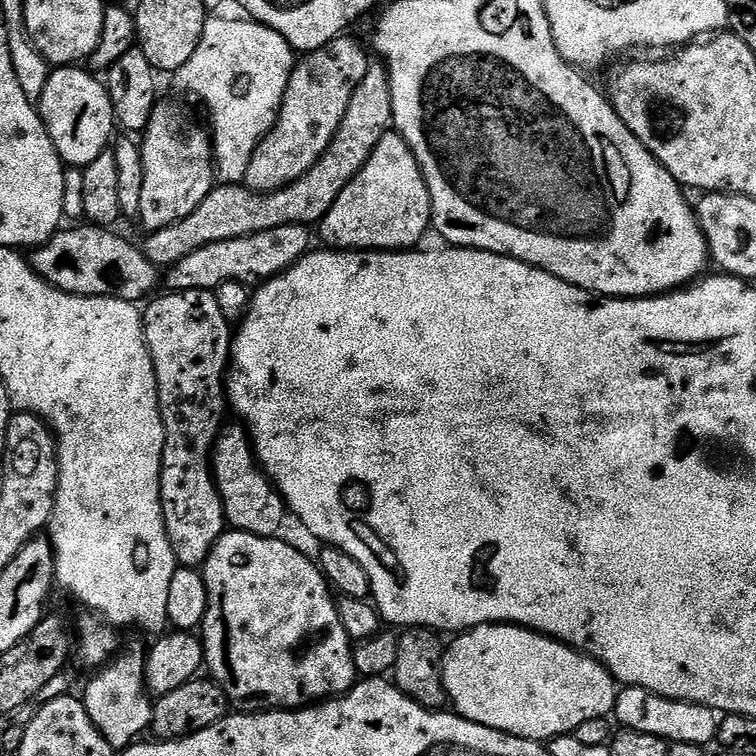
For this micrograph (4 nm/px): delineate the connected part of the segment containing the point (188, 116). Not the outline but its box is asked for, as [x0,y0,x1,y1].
[139,99,214,232]

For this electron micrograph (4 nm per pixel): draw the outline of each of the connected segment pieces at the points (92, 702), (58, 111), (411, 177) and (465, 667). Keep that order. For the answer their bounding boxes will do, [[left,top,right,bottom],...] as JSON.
[[82,644,153,750],[38,66,117,170],[318,130,432,250],[442,624,618,742]]

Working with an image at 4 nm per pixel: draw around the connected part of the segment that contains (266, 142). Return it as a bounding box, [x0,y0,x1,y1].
[244,34,370,192]

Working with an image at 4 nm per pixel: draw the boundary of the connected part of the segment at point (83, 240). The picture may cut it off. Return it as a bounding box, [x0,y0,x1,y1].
[31,226,158,302]

